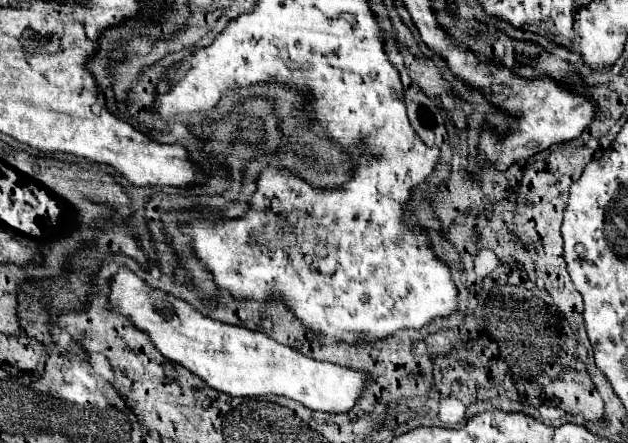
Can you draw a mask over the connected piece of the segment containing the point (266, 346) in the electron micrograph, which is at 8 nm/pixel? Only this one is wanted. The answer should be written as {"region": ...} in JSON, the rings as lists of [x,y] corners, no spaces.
{"region":[[[121,267],[111,281],[109,305],[117,315],[125,315],[143,331],[165,359],[181,363],[209,383],[209,387],[231,397],[283,395],[313,411],[345,413],[359,399],[367,381],[365,373],[305,357],[299,351],[273,341],[263,331],[249,331],[245,327],[209,319],[189,303],[159,289],[151,289],[127,267]]]}

